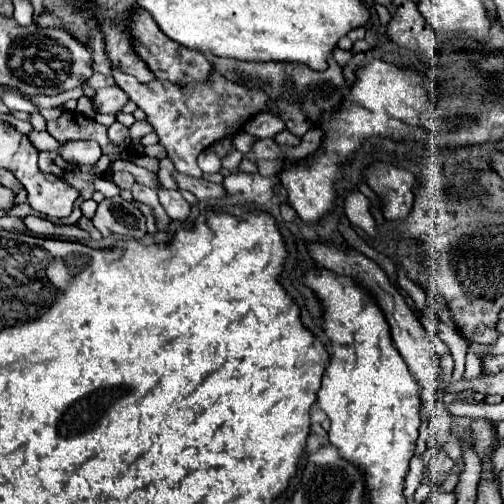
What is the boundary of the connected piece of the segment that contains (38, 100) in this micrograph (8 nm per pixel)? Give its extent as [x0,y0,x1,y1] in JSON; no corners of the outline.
[23,88,83,108]

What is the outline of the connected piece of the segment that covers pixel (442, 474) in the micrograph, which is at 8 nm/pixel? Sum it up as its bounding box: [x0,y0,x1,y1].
[425,456,455,484]

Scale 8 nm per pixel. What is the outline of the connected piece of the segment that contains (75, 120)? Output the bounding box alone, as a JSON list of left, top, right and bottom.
[47,110,125,154]

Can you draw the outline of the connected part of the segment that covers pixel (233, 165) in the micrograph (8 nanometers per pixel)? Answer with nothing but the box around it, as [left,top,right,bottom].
[221,150,244,172]

